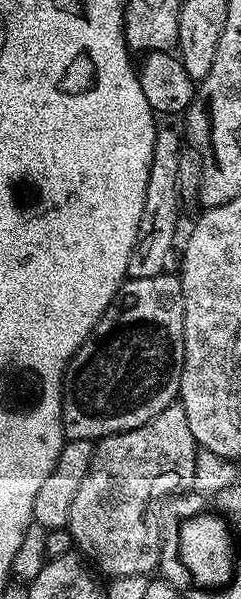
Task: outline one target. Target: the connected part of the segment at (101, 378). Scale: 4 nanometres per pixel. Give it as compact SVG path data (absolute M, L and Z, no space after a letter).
M164 272L157 276L149 276L148 278L127 278L123 285L119 287L115 293L115 299L109 304L109 308L105 308L105 312L101 316L101 320L97 320L97 324L93 328L91 335L85 340L85 344L81 344L81 348L71 358L71 362L67 365L67 371L63 374L63 433L68 439L76 438L77 440L85 440L90 438L98 440L107 438L110 434L120 434L126 430L137 428L141 424L145 424L149 420L153 420L153 416L157 416L171 402L176 401L179 397L179 381L181 380L181 372L183 371L183 285L179 283L178 277L174 273Z

